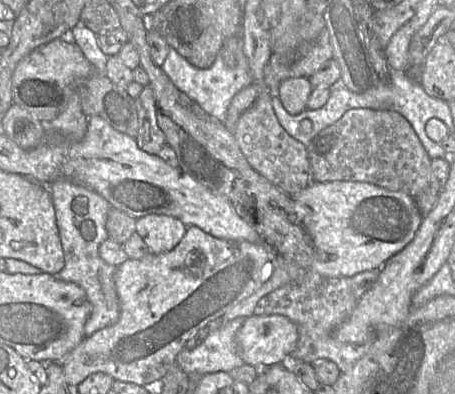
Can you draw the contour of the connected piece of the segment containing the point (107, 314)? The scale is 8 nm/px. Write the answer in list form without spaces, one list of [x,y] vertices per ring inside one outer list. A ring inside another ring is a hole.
[[[61,179],[48,185],[54,205],[56,224],[64,253],[64,267],[56,275],[60,280],[73,282],[80,286],[86,293],[91,304],[91,312],[84,326],[85,337],[89,337],[96,331],[113,325],[119,318],[120,305],[115,287],[116,268],[106,263],[99,255],[99,240],[93,240],[93,244],[80,234],[81,224],[87,220],[84,217],[72,216],[70,211],[73,201],[80,201],[78,198],[85,198],[92,202],[83,184],[72,180]]]

